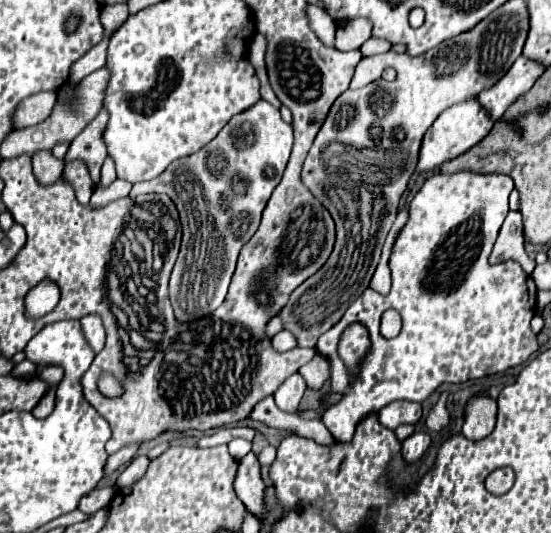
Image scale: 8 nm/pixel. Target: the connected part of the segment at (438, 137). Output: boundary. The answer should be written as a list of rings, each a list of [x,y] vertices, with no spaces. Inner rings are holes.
[[[466,100],[458,106],[448,108],[424,134],[422,138],[422,146],[420,146],[420,156],[418,156],[418,166],[416,172],[430,172],[434,168],[438,168],[440,164],[454,160],[462,154],[466,154],[472,146],[476,146],[490,130],[492,130],[494,122],[490,122],[490,116],[486,114],[486,110],[482,110],[482,106],[478,104],[478,100]]]

